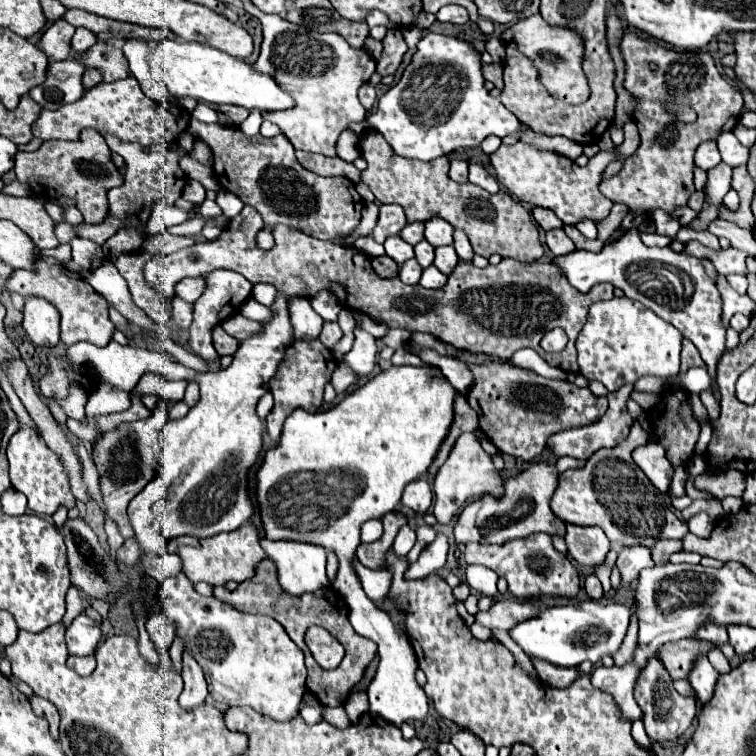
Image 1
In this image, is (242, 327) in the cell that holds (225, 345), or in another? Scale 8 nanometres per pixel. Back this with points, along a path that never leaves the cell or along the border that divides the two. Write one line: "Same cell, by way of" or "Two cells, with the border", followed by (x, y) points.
Two cells, with the border (221, 325), (221, 327), (225, 330), (225, 333), (228, 333), (230, 336), (233, 336), (234, 338), (236, 338), (236, 340), (239, 340), (240, 342)

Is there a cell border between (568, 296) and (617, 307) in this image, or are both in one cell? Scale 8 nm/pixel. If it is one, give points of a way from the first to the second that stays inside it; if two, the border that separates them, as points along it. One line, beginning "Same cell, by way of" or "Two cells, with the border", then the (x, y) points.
Two cells, with the border (579, 373), (580, 367), (577, 361), (576, 340), (587, 322), (590, 306), (596, 302), (611, 300), (614, 297)

